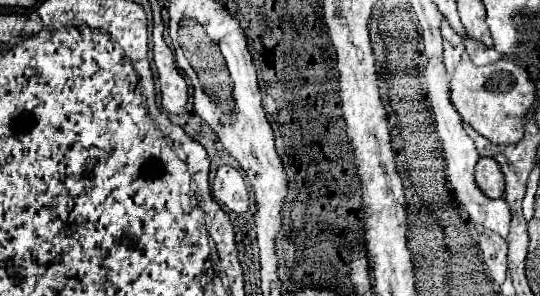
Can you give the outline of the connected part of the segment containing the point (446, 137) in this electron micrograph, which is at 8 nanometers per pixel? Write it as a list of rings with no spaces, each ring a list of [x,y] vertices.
[[[430,58],[426,64],[426,86],[428,86],[428,96],[432,102],[432,112],[434,112],[434,122],[436,122],[436,132],[444,150],[444,162],[446,162],[446,176],[450,180],[450,186],[454,188],[454,196],[458,196],[458,204],[464,210],[466,218],[470,218],[470,222],[480,222],[484,224],[484,228],[490,228],[494,232],[498,232],[500,236],[506,238],[508,230],[510,230],[510,208],[506,204],[504,198],[498,200],[490,200],[488,196],[482,196],[482,190],[478,188],[476,180],[474,180],[474,166],[480,160],[478,150],[472,142],[472,138],[464,132],[462,128],[462,118],[458,116],[456,108],[450,104],[450,76],[446,74],[444,66],[440,60]]]

